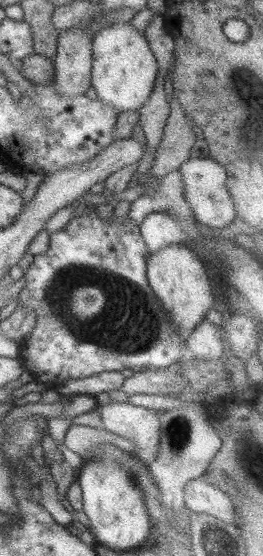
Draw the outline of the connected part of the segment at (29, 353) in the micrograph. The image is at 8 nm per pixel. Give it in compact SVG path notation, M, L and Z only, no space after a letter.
M94 210L87 214L86 211L78 216L72 218L63 229L50 234L49 244L47 250L33 256L32 263L23 271L25 284L23 288L17 293L17 306L30 309L34 313L34 325L32 329L17 342L17 357L21 360L21 365L27 369L35 381L41 381L45 385L45 389L54 390L58 385L68 381L69 379L80 379L81 377L88 377L89 375L96 375L101 371L122 371L122 369L132 369L134 372L158 369L166 367L174 363L180 357L180 339L178 338L175 327L171 325L169 317L161 308L156 296L152 293L148 285L145 269L147 257L149 255L146 249L146 244L142 241L140 236L139 226L129 217L124 219L122 224L110 224L112 216L106 222L99 222L98 216Z

